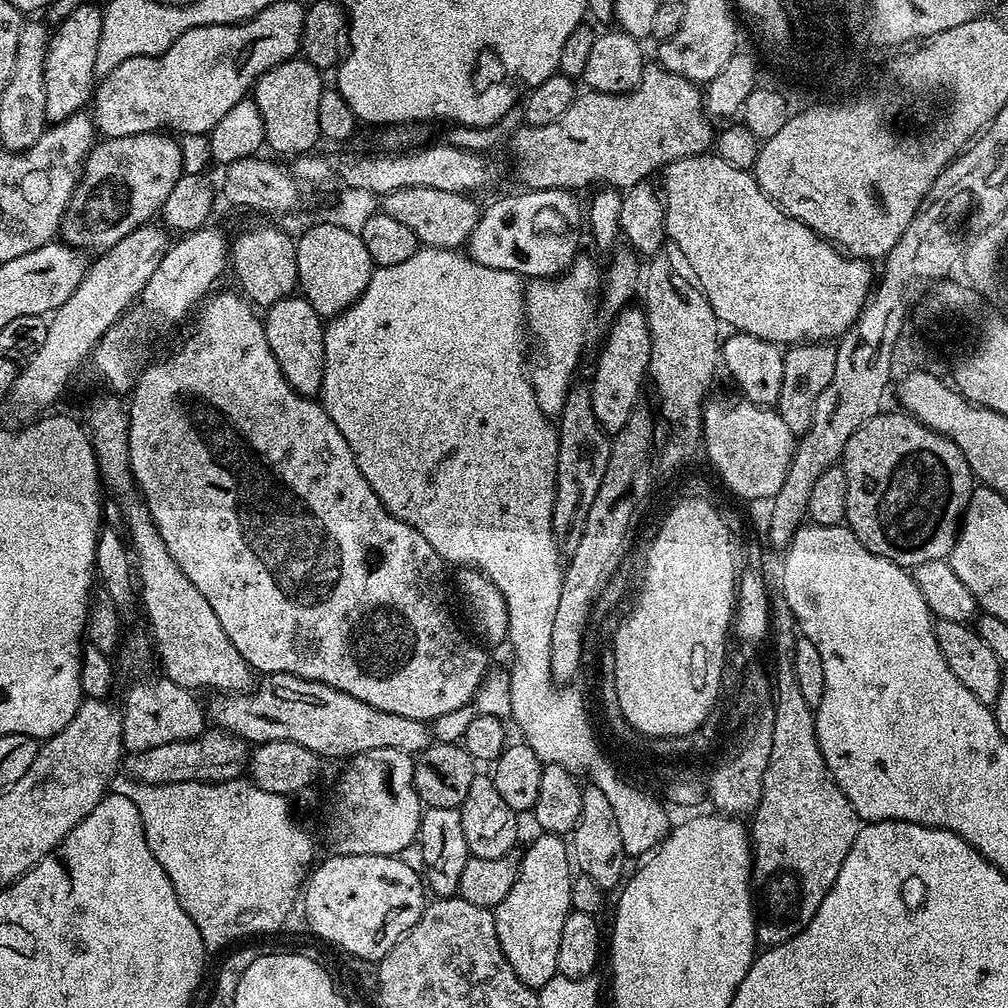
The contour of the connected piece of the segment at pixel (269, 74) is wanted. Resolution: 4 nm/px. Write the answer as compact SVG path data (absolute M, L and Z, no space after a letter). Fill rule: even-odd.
M293 58L266 70L254 85L254 99L264 123L264 142L270 149L287 158L295 158L313 151L322 137L318 130L318 98L326 86L321 69L309 60Z

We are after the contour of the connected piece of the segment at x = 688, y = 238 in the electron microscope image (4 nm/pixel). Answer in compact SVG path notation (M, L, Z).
M701 154L698 156L687 156L676 160L667 168L663 169L664 188L662 184L662 195L664 198L664 235L669 241L676 243L678 251L684 255L686 263L692 267L695 283L698 285L705 298L710 302L714 314L719 318L721 325L729 329L754 334L754 338L768 340L772 344L791 346L805 342L832 342L844 335L850 325L859 318L864 305L868 303L868 297L874 288L873 265L867 260L853 258L840 251L835 244L830 244L822 239L817 232L811 232L802 222L798 222L793 216L787 216L781 208L772 201L758 186L755 175L751 171L730 166L721 156L715 154Z

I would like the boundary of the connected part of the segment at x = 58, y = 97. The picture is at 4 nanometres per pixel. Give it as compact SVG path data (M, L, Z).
M96 2L78 6L74 14L55 25L48 42L46 58L46 114L55 122L70 118L75 112L87 109L98 83L94 58L98 54L98 38L102 38L103 7Z

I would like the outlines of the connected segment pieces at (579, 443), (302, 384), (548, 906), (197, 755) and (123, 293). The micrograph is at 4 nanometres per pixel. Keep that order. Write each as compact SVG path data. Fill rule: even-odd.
M573 383L566 394L564 409L558 417L558 466L556 467L556 497L552 511L552 532L556 535L556 542L560 545L561 553L570 554L578 550L578 542L582 542L582 530L586 527L586 514L590 514L590 506L598 495L598 486L602 482L602 474L606 474L606 462L610 462L612 441L609 433L601 428L598 418L594 418L592 405L592 390L587 383Z
M299 294L287 296L282 302L276 302L263 313L266 342L278 358L278 366L298 394L309 398L320 395L324 377L324 330L325 321L310 306L310 302Z
M551 834L537 837L528 849L523 849L520 873L516 875L514 886L494 911L498 942L502 946L502 954L506 954L506 962L514 966L514 974L518 974L526 986L539 990L558 974L558 942L562 925L572 911L570 886L574 860L569 845L561 837Z
M217 726L205 727L204 733L182 742L166 742L166 746L150 746L150 750L127 753L122 760L123 771L139 784L173 784L202 782L221 784L245 775L250 748L246 741Z
M149 222L134 229L113 248L99 253L84 273L78 290L74 290L74 294L70 294L70 298L51 313L46 342L27 357L28 365L17 371L16 379L8 390L6 404L12 407L14 419L28 422L51 409L48 407L63 394L64 387L71 382L80 363L91 357L106 330L116 325L116 321L127 313L124 311L128 307L128 311L133 307L146 282L150 282L150 274L158 270L158 262L162 262L170 247L169 233L154 225Z

